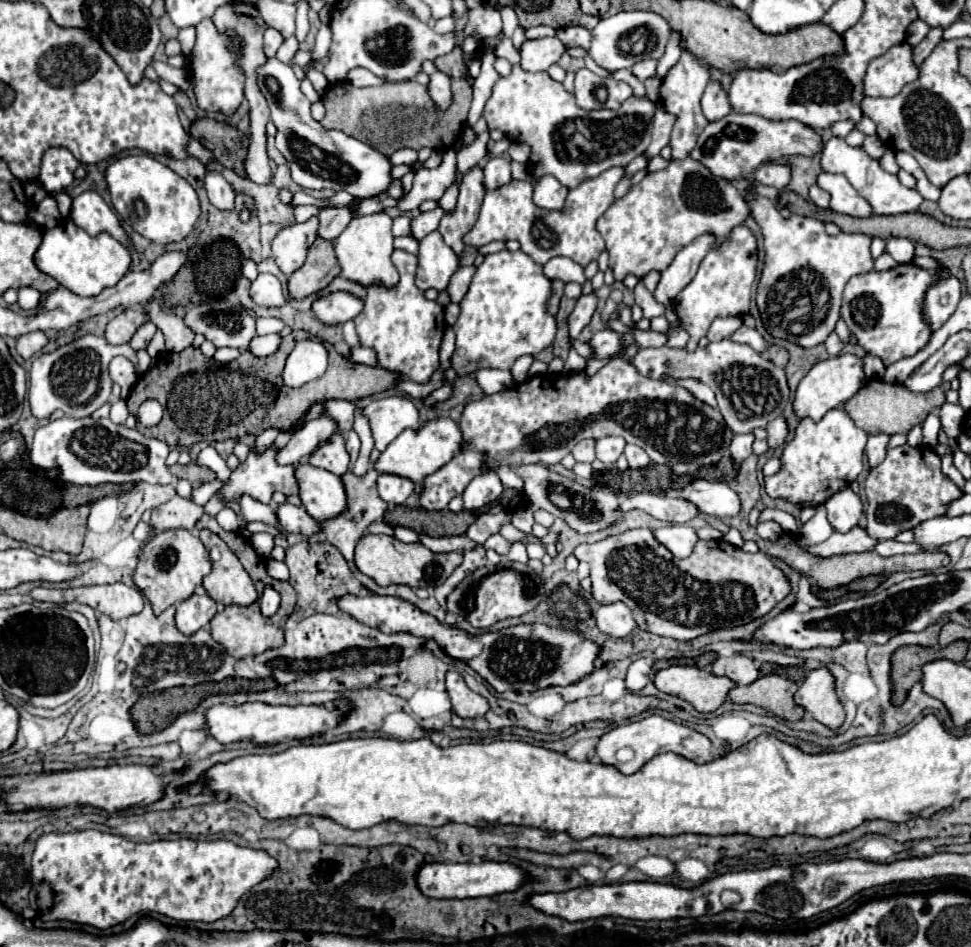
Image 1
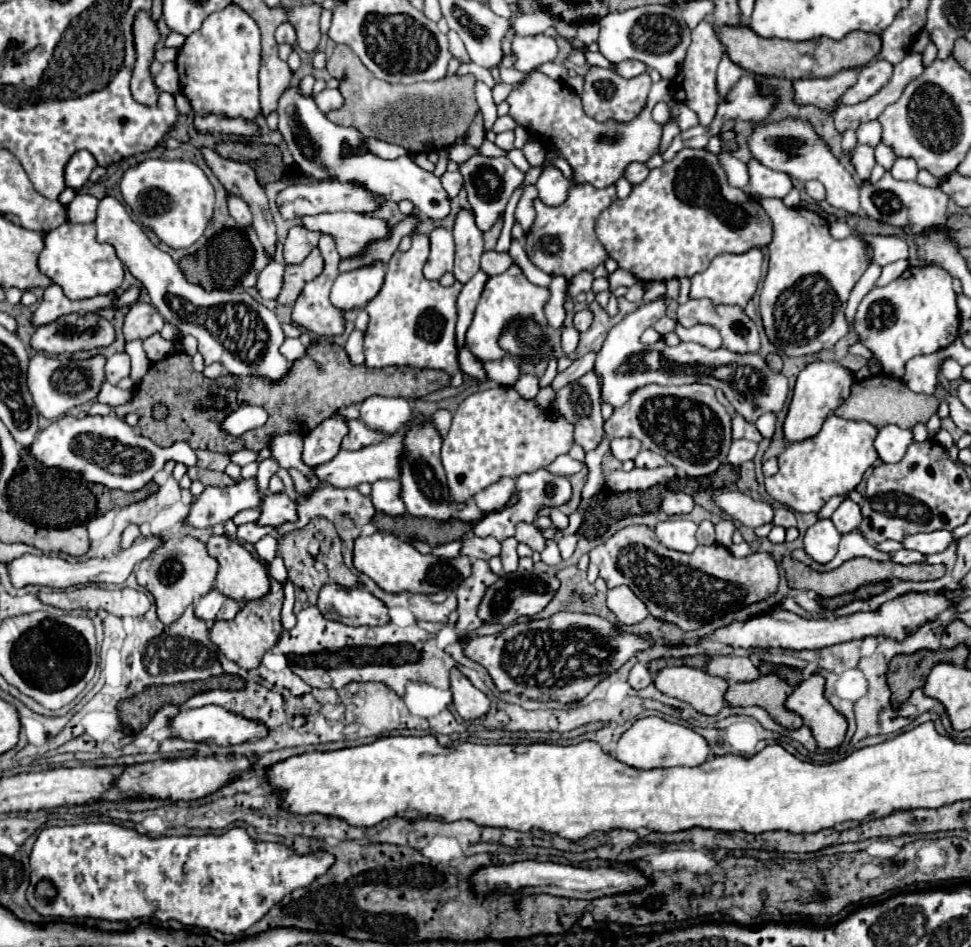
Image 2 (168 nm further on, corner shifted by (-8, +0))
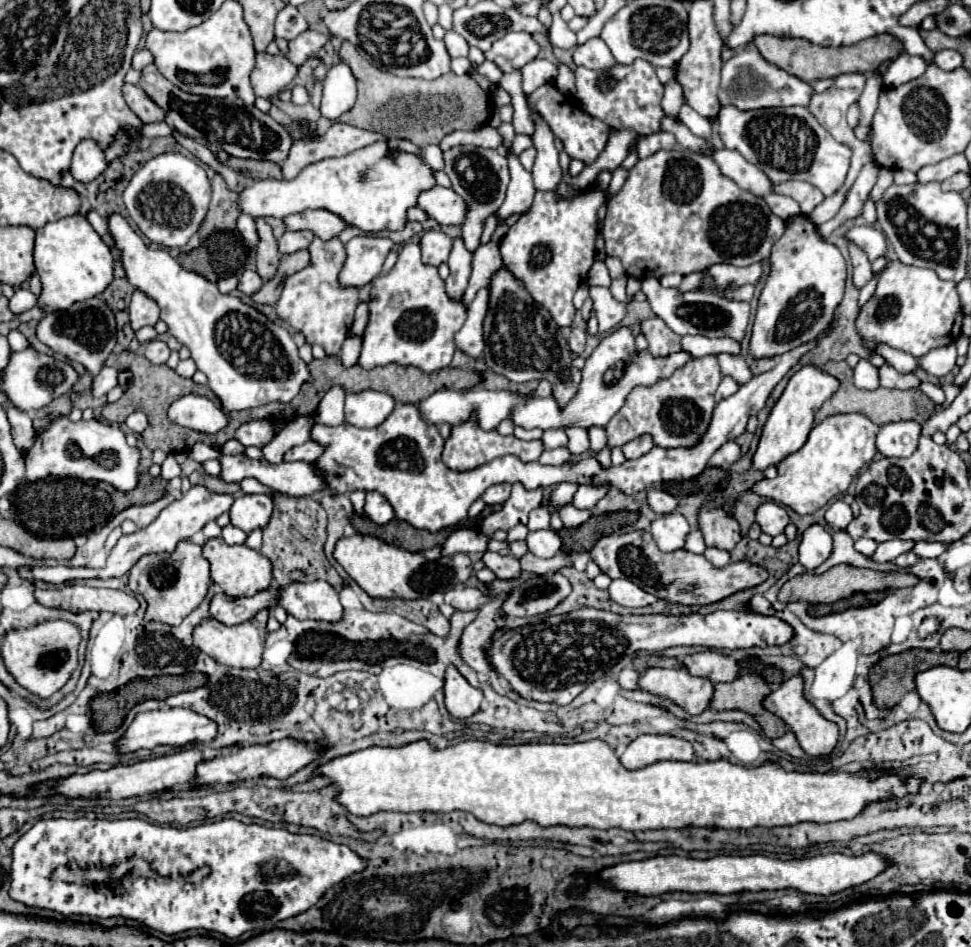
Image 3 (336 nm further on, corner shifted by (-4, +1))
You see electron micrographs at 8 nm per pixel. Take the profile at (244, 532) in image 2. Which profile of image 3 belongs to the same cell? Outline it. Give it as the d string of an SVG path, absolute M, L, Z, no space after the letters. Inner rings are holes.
M233 524L225 526L221 536L223 536L223 540L225 540L227 544L245 544L245 540L247 540L247 532L239 530L239 528L233 526Z

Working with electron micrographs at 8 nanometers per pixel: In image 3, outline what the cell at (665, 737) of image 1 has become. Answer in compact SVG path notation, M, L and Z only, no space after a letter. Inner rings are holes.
M641 734L621 754L621 764L627 770L639 770L661 760L693 760L695 750L689 740L669 734Z

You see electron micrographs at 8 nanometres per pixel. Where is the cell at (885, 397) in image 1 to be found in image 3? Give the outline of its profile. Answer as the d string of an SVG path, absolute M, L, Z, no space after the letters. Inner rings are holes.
M827 362L823 366L825 372L829 372L831 376L839 378L841 386L835 392L833 398L829 398L819 412L815 414L815 424L823 422L827 416L835 416L835 414L847 414L847 412L861 412L865 414L869 420L873 420L875 424L883 426L889 422L901 422L901 420L915 420L919 424L923 424L933 412L935 412L935 404L933 400L929 400L923 392L919 390L889 390L889 388L877 388L877 390L859 390L853 386L853 372L847 366L847 362Z

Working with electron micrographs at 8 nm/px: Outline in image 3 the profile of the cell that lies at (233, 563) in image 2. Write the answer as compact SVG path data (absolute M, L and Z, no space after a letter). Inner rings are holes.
M211 538L203 546L203 556L211 564L211 578L215 584L221 586L221 590L231 598L241 596L253 596L261 590L267 590L271 586L271 562L263 558L257 550L251 550L247 546L229 546L223 538Z

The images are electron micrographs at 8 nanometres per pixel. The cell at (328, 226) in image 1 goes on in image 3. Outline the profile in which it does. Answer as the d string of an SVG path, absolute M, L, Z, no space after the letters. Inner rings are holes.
M315 238L309 246L309 252L311 252L311 264L301 272L293 274L291 278L287 278L283 294L277 302L277 316L287 324L291 324L295 330L303 332L309 344L319 344L323 346L327 356L331 354L337 356L351 328L353 314L359 304L357 300L359 292L341 288L337 282L337 274L345 262L345 246L339 242L339 238L331 238L329 242Z

